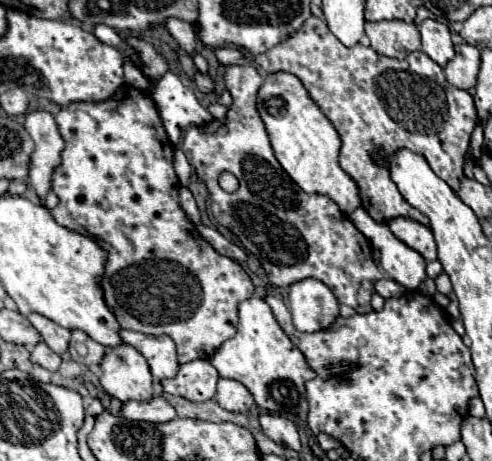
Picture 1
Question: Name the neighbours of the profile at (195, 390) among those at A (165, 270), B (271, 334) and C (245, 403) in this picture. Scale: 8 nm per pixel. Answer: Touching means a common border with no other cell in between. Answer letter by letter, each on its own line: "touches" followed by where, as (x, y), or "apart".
A: touches (195, 360)
B: touches (215, 368)
C: touches (216, 387)

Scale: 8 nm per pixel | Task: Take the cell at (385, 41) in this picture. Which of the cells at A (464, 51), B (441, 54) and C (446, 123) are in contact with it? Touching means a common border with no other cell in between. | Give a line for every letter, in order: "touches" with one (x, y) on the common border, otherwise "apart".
A: apart
B: touches (420, 36)
C: touches (390, 56)

